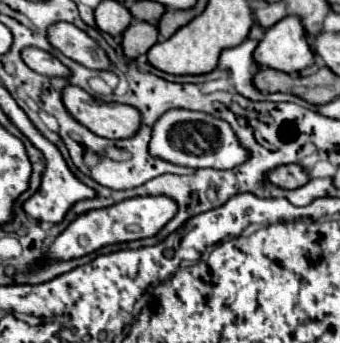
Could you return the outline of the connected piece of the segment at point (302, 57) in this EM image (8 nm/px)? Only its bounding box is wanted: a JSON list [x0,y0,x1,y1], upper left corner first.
[254,16,316,72]

